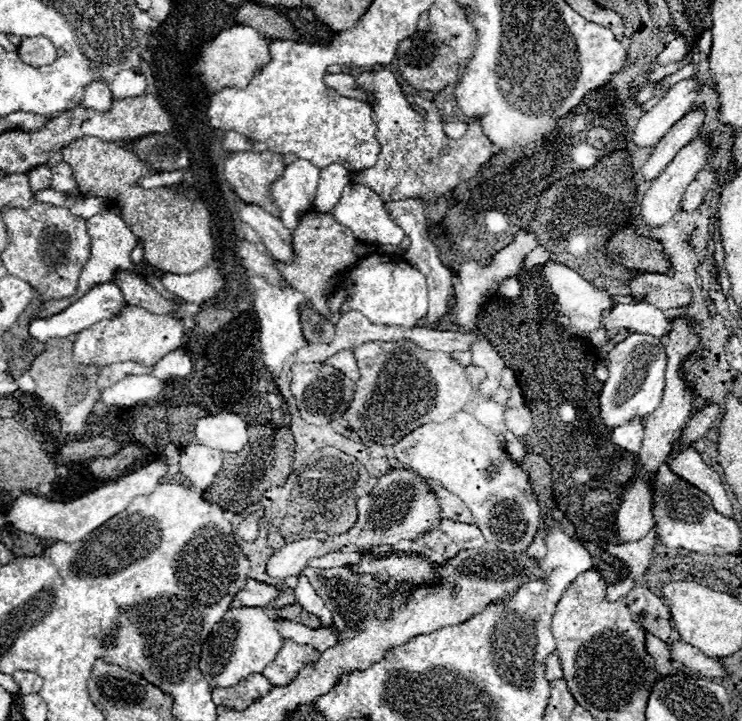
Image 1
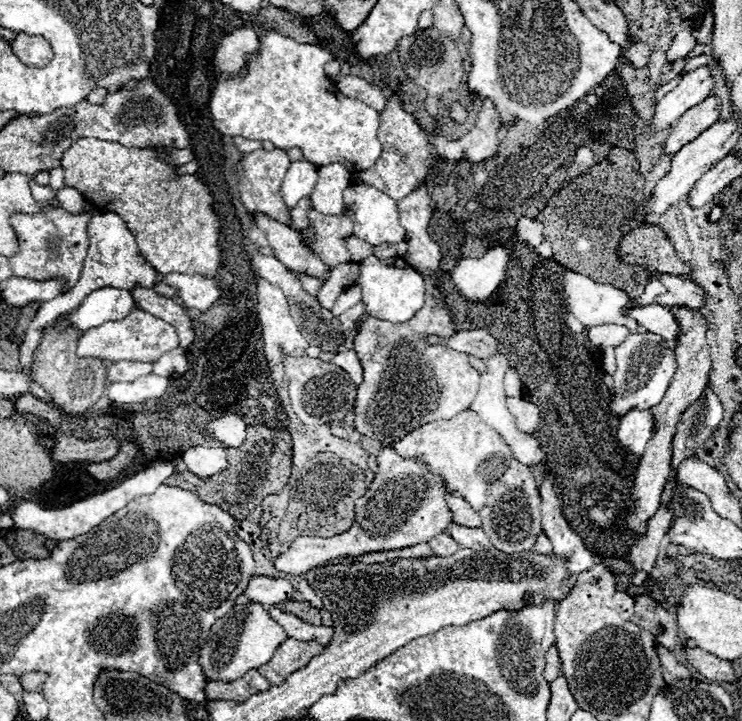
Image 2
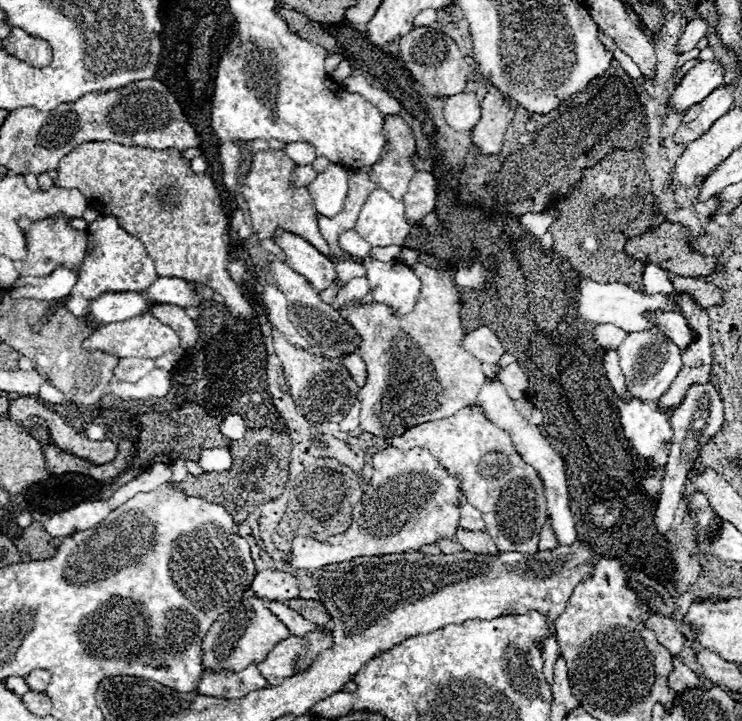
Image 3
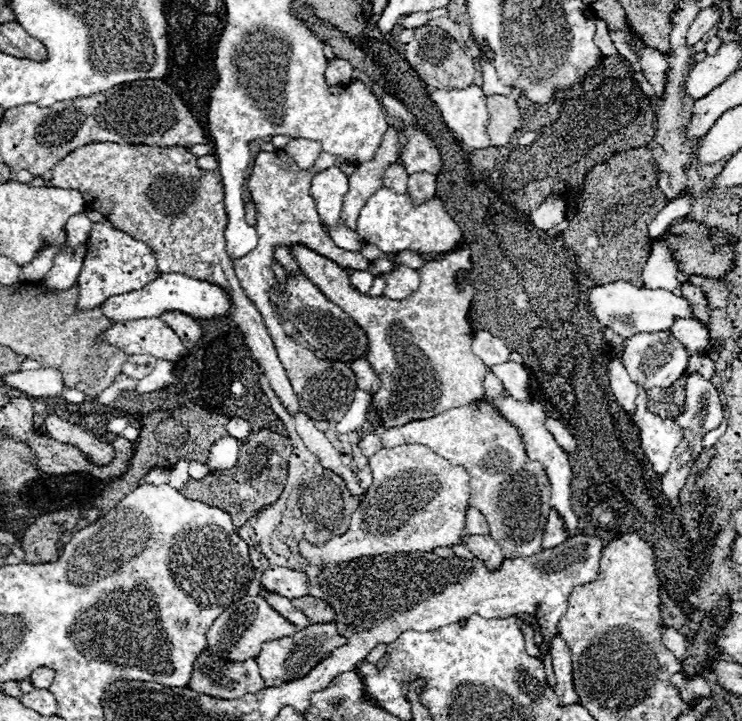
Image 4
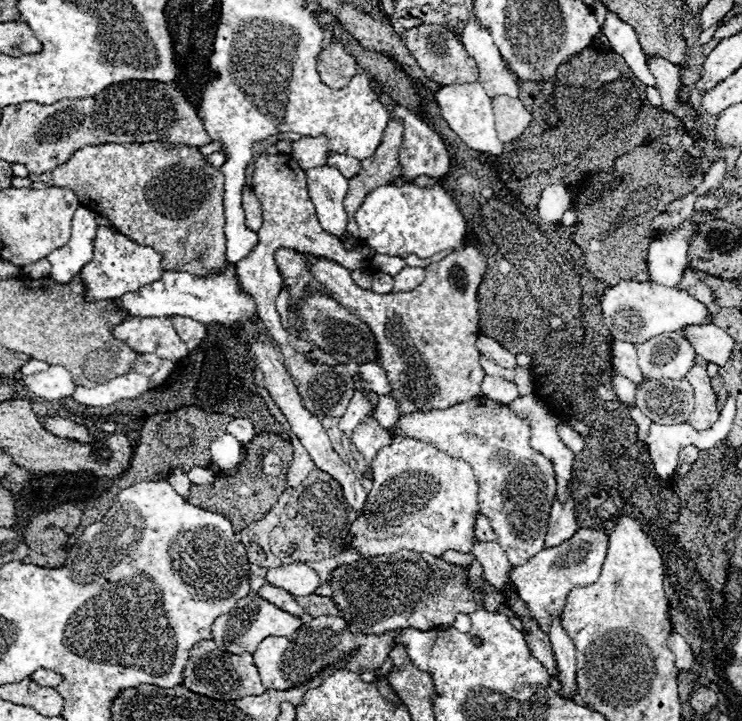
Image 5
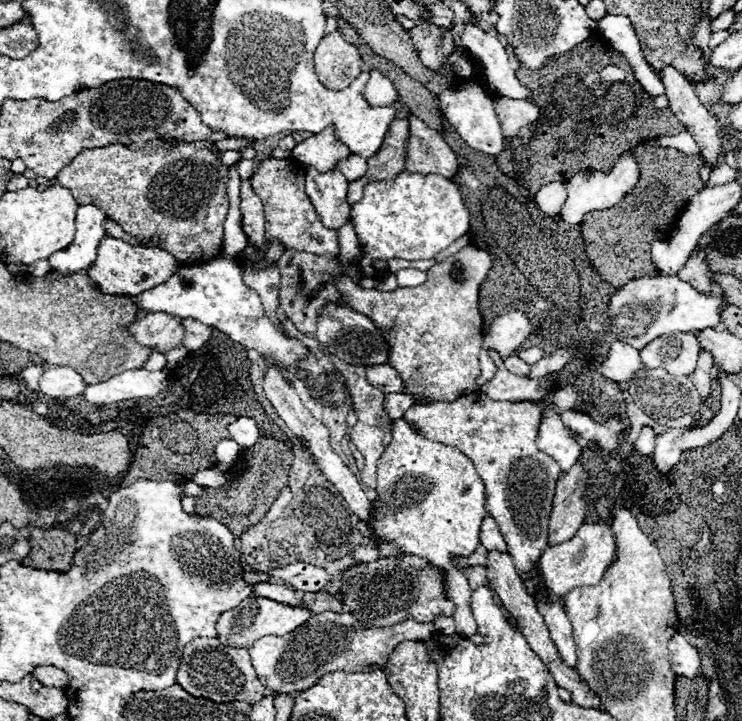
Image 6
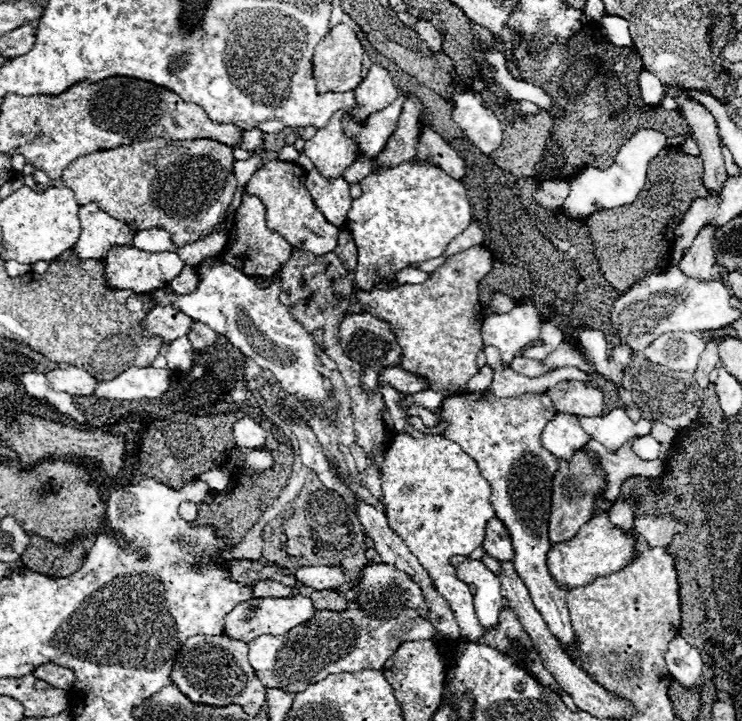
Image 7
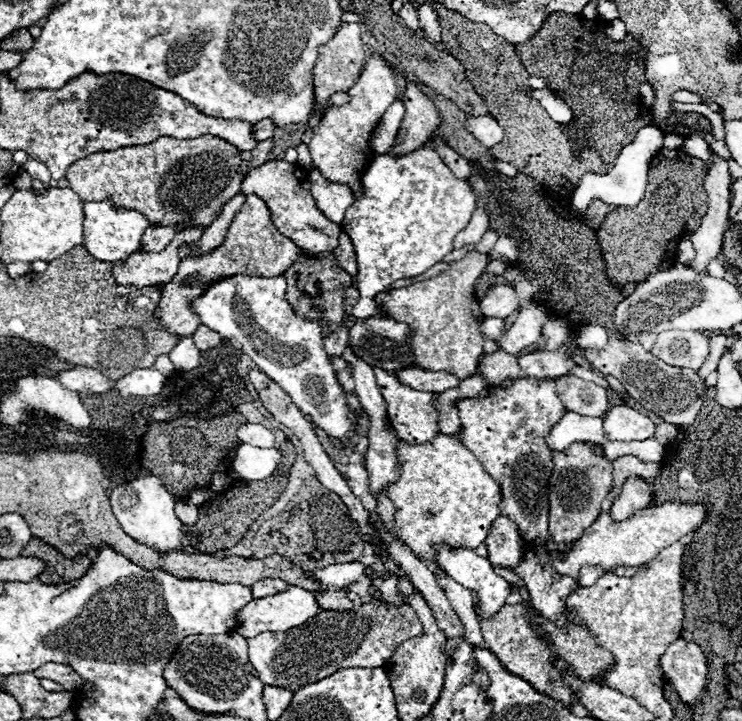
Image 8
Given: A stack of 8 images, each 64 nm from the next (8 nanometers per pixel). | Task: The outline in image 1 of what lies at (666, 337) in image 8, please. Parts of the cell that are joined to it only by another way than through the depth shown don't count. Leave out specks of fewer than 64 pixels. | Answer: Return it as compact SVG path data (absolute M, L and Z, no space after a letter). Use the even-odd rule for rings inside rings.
M628 334L620 344L610 350L608 380L600 392L600 418L606 426L622 426L634 418L648 416L662 400L666 378L666 350L664 342L656 336Z

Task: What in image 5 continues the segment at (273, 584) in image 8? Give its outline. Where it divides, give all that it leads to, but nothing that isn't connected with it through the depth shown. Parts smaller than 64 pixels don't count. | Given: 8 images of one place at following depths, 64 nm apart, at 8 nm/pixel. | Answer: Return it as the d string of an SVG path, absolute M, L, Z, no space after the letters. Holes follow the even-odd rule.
M264 584L264 586L260 588L258 596L262 596L262 598L270 600L270 604L278 606L280 610L284 610L284 612L288 612L288 614L292 614L292 616L298 616L298 618L302 618L302 620L304 620L304 618L308 618L308 616L306 616L306 612L296 604L294 596L288 596L288 592L286 592L286 590L282 590L282 588L274 588L274 586Z

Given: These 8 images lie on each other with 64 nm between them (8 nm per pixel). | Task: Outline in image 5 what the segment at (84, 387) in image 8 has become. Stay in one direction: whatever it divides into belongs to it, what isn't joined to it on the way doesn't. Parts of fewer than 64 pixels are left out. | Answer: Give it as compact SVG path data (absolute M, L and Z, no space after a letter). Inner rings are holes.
M50 366L44 372L36 372L36 374L22 374L20 378L16 378L28 392L32 392L34 396L46 398L46 400L60 400L60 398L68 398L74 392L74 382L72 376L66 368L62 366Z

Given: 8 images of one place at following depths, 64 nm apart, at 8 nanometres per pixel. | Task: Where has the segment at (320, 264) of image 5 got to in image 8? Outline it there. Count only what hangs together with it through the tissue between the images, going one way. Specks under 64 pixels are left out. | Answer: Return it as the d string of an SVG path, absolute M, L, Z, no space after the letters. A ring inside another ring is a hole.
M468 252L462 260L450 262L450 266L434 278L414 282L406 288L376 294L376 304L398 322L410 326L412 334L408 346L414 354L414 364L430 372L448 372L458 380L470 378L478 368L478 356L482 354L480 324L484 320L480 302L476 298L476 280L490 264L490 254Z

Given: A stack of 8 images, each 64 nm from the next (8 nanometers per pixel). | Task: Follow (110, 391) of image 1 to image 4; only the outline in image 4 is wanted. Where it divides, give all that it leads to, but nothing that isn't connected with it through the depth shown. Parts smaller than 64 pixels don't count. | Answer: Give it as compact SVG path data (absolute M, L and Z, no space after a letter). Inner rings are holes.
M158 360L156 368L154 368L146 378L142 378L142 380L136 384L134 392L136 392L136 394L156 392L156 390L166 388L170 382L172 382L172 364L166 362L166 360Z

